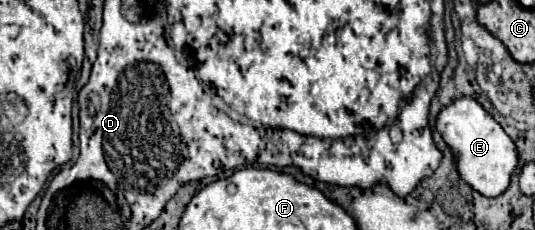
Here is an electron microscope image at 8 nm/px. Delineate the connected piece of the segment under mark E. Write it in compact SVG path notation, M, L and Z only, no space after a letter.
M458 98L450 106L442 108L436 118L436 128L454 154L460 178L472 186L472 190L490 198L500 196L508 188L510 176L518 164L514 142L474 98Z

